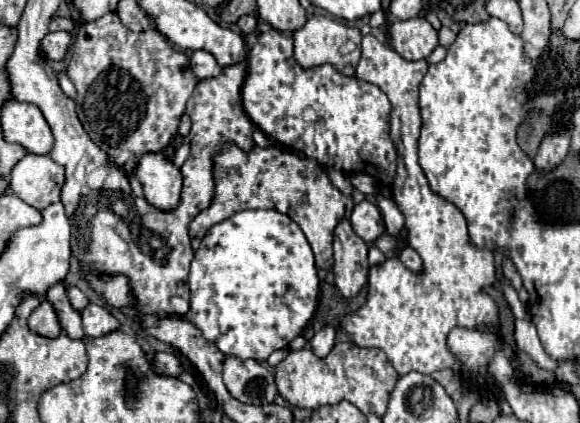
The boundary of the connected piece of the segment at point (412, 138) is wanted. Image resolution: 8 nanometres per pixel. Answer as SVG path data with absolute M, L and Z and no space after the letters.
M366 35L360 43L362 57L356 69L356 79L368 81L378 85L390 99L392 111L390 111L390 137L396 147L396 175L392 183L392 199L396 201L400 213L406 219L408 229L408 245L416 249L422 255L424 271L412 273L407 269L399 258L387 259L384 263L370 269L368 279L368 299L366 303L356 311L356 315L348 315L344 319L344 329L352 343L358 347L378 347L386 353L388 361L394 365L398 375L406 375L410 371L426 373L440 369L454 369L460 371L460 363L454 359L454 355L446 347L446 335L452 327L480 327L480 325L496 325L498 321L498 307L494 299L484 291L486 285L492 285L496 281L496 265L494 255L488 249L478 249L470 243L468 237L468 225L462 215L462 211L448 203L444 197L436 195L432 191L420 163L418 163L418 137L420 137L420 105L418 105L418 85L422 77L426 75L428 63L424 59L420 61L406 61L390 47L382 45L374 35Z

